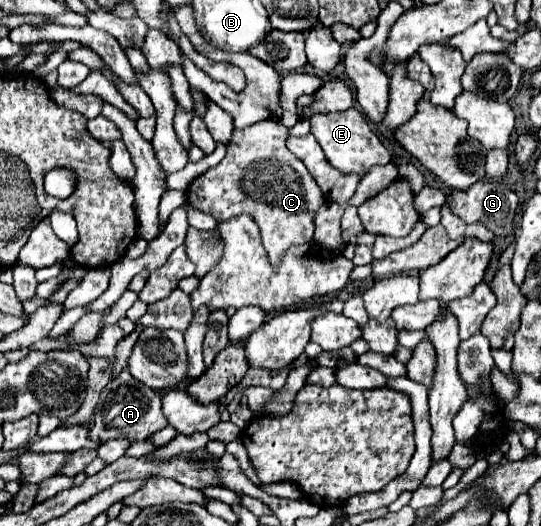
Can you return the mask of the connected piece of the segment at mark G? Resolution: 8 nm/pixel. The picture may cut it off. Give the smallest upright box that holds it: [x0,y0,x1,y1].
[448,179,518,237]

